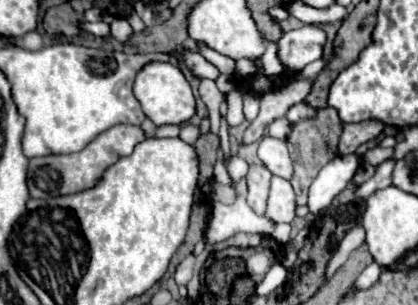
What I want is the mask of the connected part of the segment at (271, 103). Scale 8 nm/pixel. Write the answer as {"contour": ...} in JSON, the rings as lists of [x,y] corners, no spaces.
{"contour":[[[294,81],[294,83],[282,85],[280,89],[272,89],[268,93],[262,93],[260,113],[248,125],[248,129],[244,131],[242,145],[250,145],[254,141],[260,141],[262,139],[262,133],[266,131],[266,127],[270,123],[274,123],[276,119],[284,117],[286,111],[292,105],[304,101],[304,97],[310,93],[310,87],[312,87],[312,81]]]}

